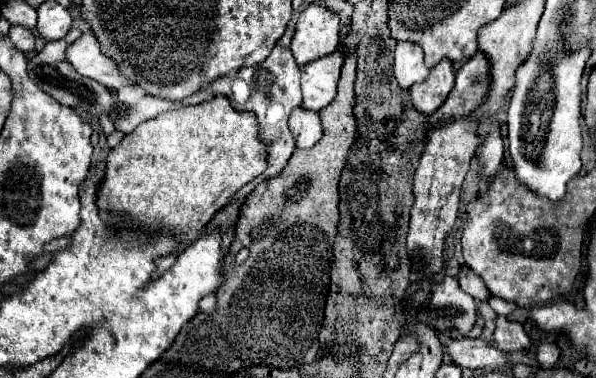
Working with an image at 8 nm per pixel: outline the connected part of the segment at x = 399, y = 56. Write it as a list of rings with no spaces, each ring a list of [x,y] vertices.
[[[398,42],[394,50],[394,78],[398,86],[410,88],[422,82],[430,68],[424,64],[424,52],[412,42]]]

